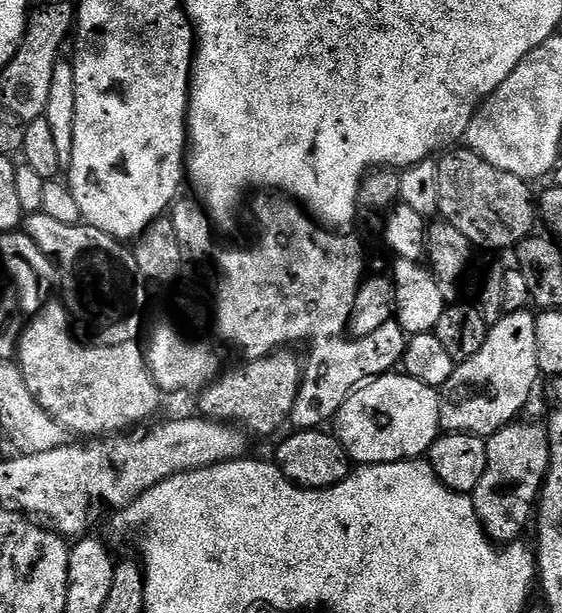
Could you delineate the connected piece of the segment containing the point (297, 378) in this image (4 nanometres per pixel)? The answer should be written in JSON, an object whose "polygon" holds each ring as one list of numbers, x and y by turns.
{"polygon":[[278,351,269,357,248,362,244,366,246,369,226,372,201,390,196,398,196,412,210,421,232,423,254,438,271,436,284,421,292,418,295,399,299,395,303,361,293,353,296,352]]}

